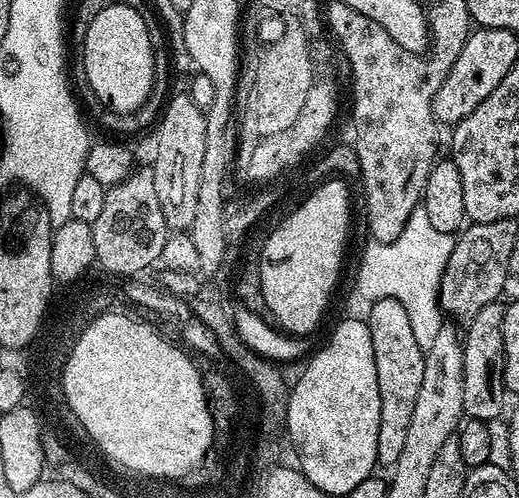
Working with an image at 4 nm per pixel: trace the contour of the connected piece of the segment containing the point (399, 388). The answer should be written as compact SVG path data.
M392 297L375 299L369 304L368 322L372 333L372 353L376 357L376 381L380 385L380 437L376 437L377 466L393 468L394 462L404 453L404 440L408 434L408 425L412 422L412 409L416 409L416 396L420 393L420 385L424 382L424 361L426 352L416 342L412 334L412 324L404 305Z

